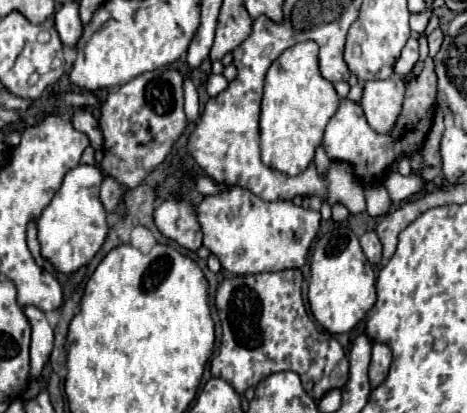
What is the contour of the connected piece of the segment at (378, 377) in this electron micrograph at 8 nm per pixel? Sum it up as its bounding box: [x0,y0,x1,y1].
[370,342,392,388]

